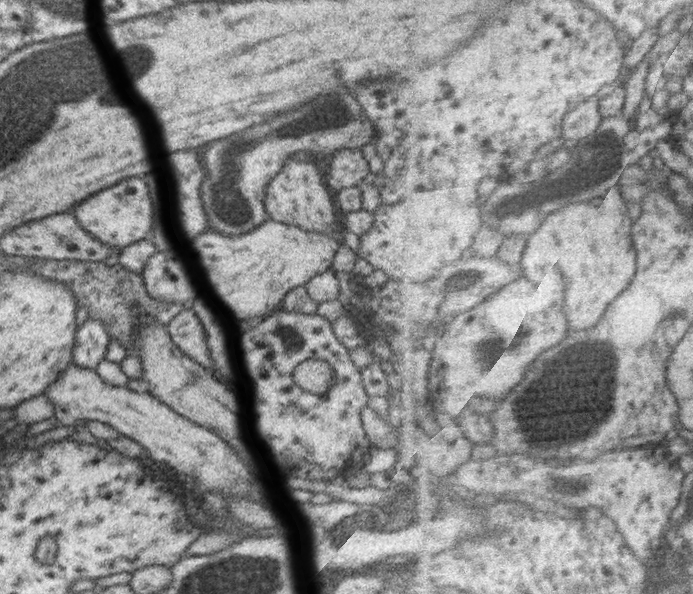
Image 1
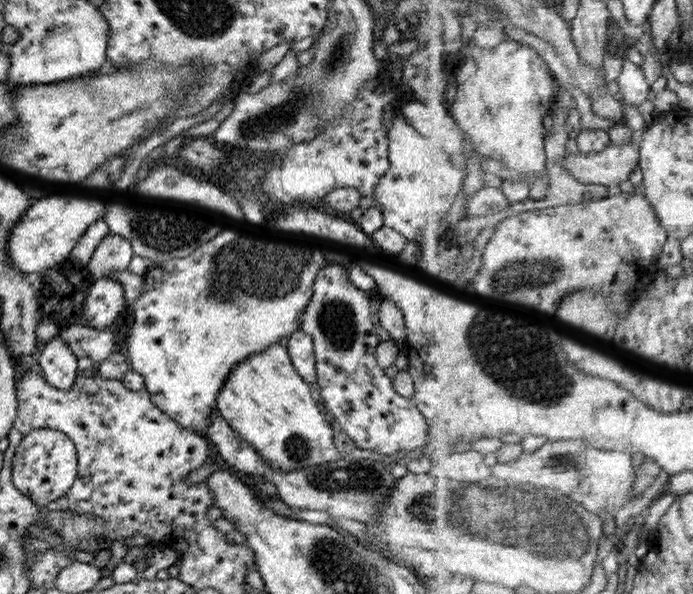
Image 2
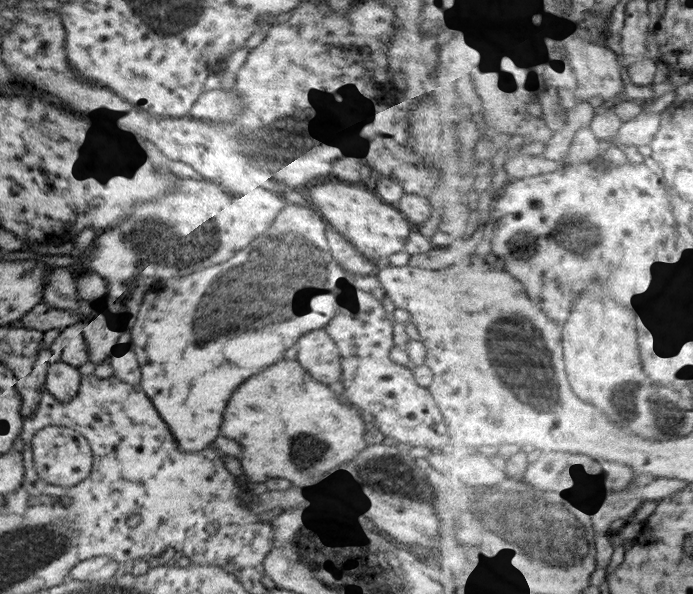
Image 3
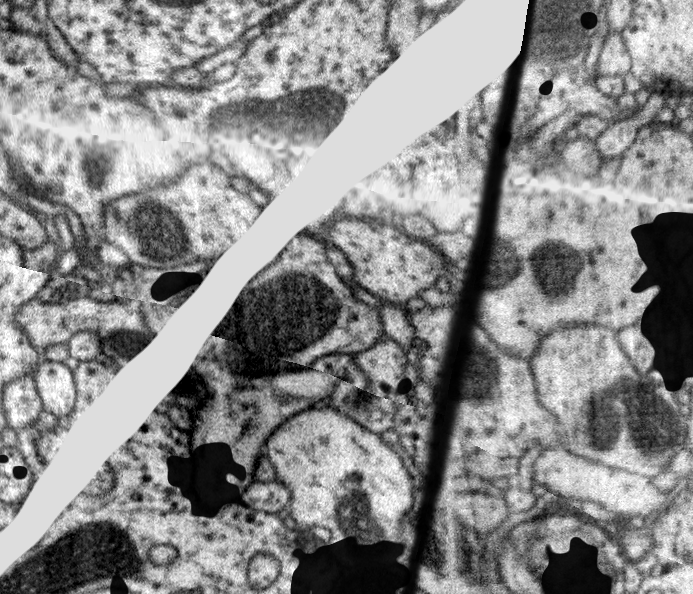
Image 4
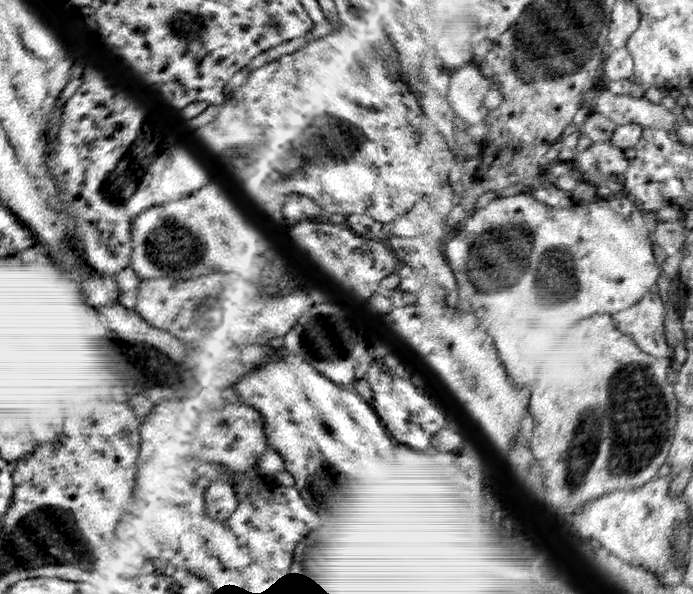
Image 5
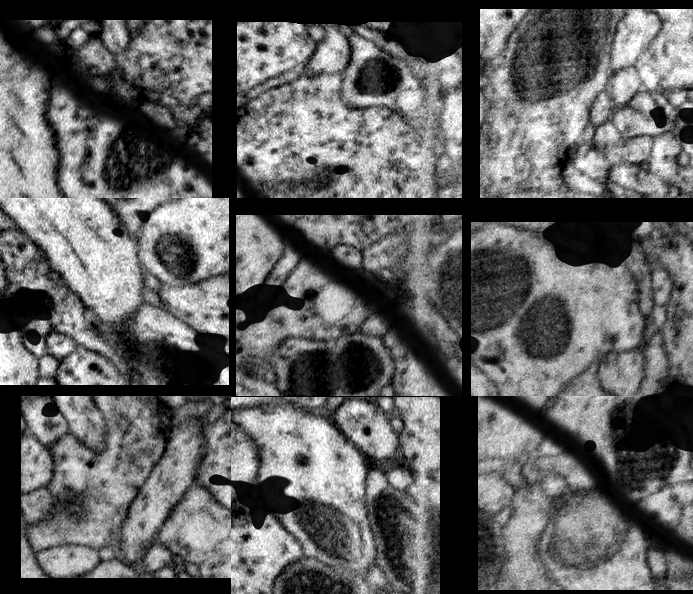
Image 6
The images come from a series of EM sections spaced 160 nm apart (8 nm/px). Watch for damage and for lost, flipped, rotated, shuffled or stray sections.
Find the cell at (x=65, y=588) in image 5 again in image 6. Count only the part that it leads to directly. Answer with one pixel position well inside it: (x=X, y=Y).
(x=67, y=562)

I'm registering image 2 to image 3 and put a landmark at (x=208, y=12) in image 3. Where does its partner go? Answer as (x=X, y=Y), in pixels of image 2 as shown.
(x=246, y=21)

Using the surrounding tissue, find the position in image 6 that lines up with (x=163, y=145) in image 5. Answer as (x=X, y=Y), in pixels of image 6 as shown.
(x=133, y=170)

